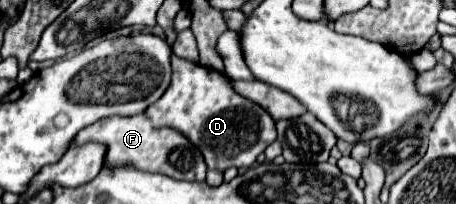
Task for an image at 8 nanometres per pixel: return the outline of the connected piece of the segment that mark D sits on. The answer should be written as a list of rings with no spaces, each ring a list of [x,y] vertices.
[[[171,58],[173,64],[173,78],[171,86],[163,94],[161,100],[147,108],[147,118],[151,120],[153,128],[175,128],[191,144],[195,144],[209,170],[225,172],[227,168],[251,168],[257,156],[275,140],[275,120],[259,108],[259,104],[239,96],[225,74],[177,58]]]

